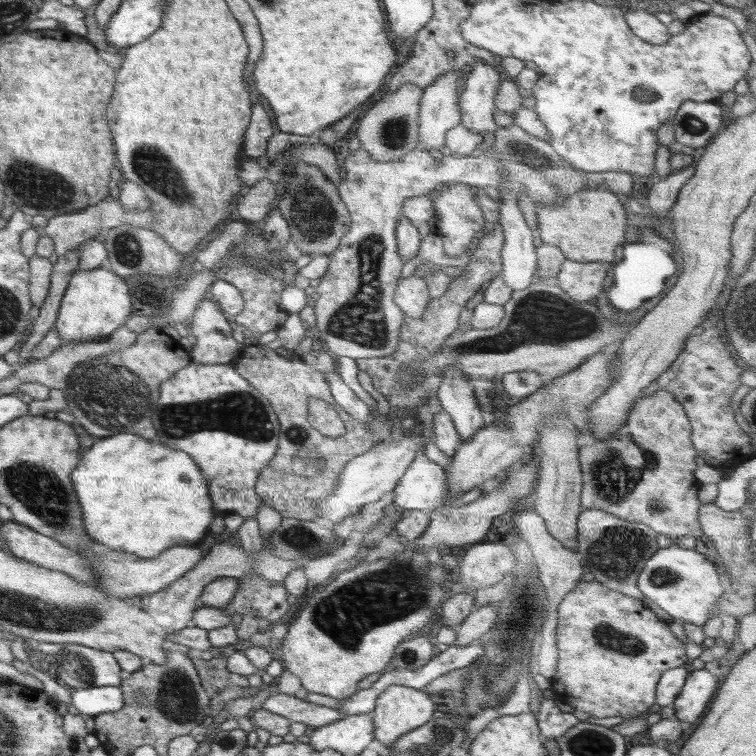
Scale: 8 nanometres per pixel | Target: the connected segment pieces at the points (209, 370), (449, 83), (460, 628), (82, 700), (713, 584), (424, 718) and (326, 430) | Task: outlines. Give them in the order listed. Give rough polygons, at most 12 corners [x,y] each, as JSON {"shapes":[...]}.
{"shapes":[[[190,362],[152,414],[219,514],[255,518],[280,423],[233,364]],[[448,71],[423,90],[416,149],[445,146],[460,125],[458,83]],[[498,602],[474,609],[456,626],[452,646],[482,639],[496,623]],[[96,686],[70,691],[79,714],[95,717],[118,712],[120,687]],[[659,548],[637,580],[674,620],[703,627],[725,589],[694,549]],[[394,685],[378,695],[373,737],[388,747],[426,724],[437,699]],[[309,399],[307,420],[326,437],[340,437],[345,424],[336,409]]]}

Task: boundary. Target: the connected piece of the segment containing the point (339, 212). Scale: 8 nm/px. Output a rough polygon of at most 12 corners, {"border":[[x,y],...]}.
{"border":[[297,161],[278,204],[301,254],[333,253],[350,227],[337,186]]}

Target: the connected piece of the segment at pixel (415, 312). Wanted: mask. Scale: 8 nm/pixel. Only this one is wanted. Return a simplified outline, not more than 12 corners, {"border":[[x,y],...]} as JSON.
{"border":[[423,278],[398,282],[393,299],[405,316],[420,318],[431,298]]}

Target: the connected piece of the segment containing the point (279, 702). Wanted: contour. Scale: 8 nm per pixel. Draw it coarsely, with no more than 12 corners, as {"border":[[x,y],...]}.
{"border":[[283,693],[261,708],[315,728],[348,715]]}

